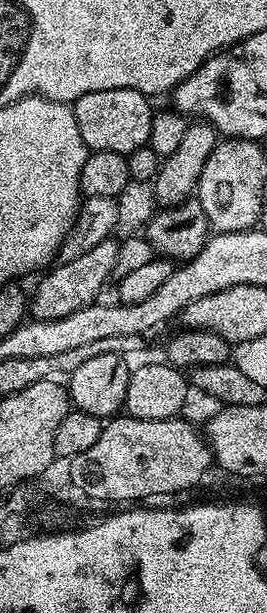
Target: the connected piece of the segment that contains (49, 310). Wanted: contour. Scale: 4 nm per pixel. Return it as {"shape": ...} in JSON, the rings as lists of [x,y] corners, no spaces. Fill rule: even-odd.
{"shape":[[[107,238],[93,249],[88,249],[81,257],[65,263],[58,262],[52,269],[46,270],[37,283],[37,292],[32,292],[31,295],[32,314],[38,319],[58,319],[71,317],[71,313],[79,313],[79,309],[90,307],[100,296],[97,294],[100,293],[101,286],[110,282],[115,261],[119,257],[117,245],[116,238]]]}

